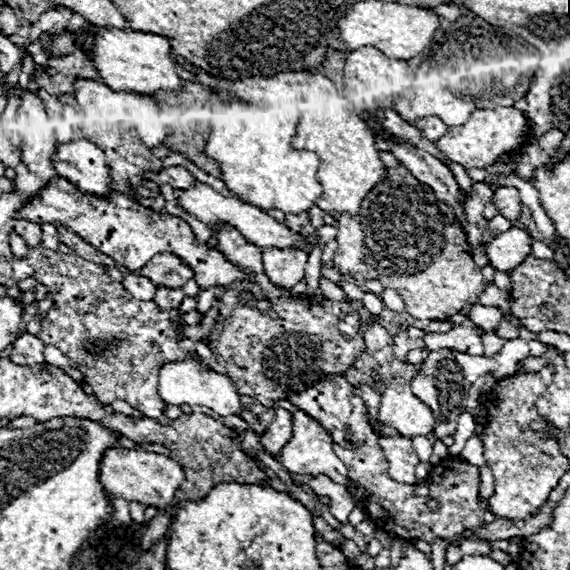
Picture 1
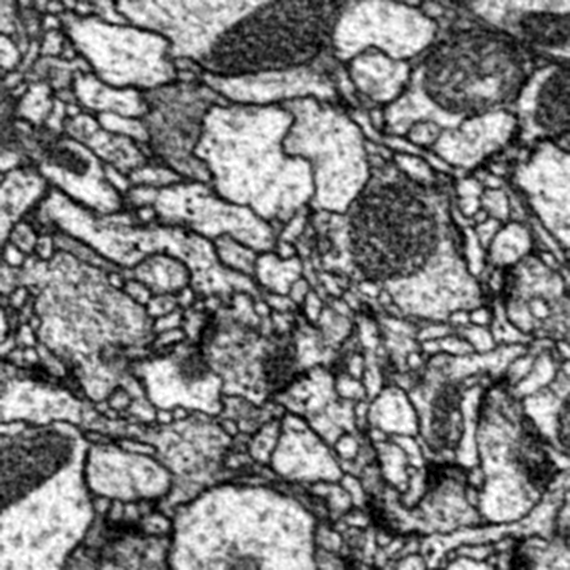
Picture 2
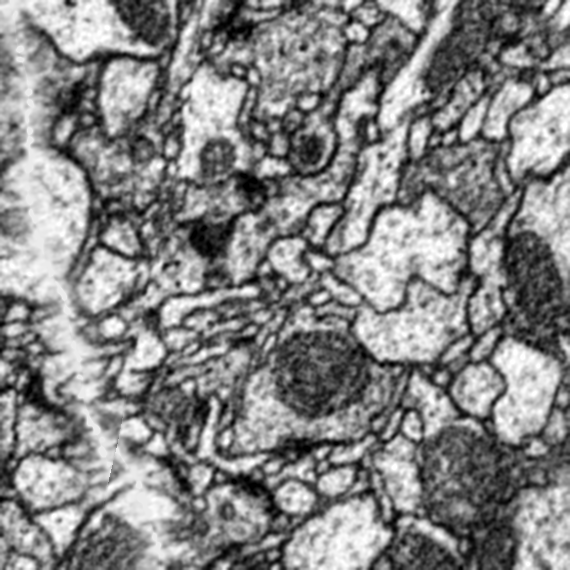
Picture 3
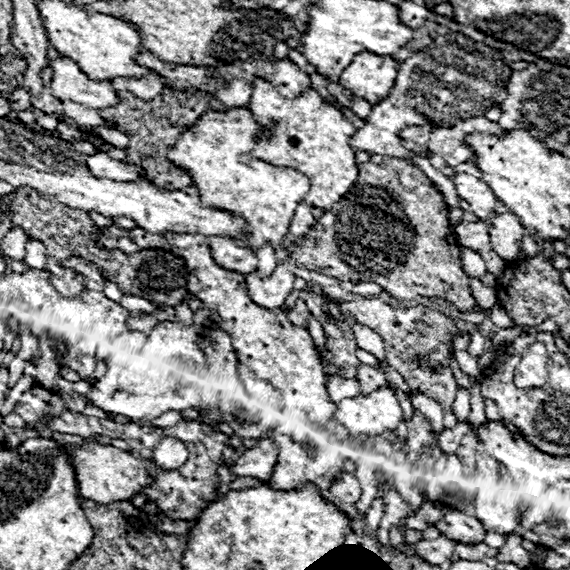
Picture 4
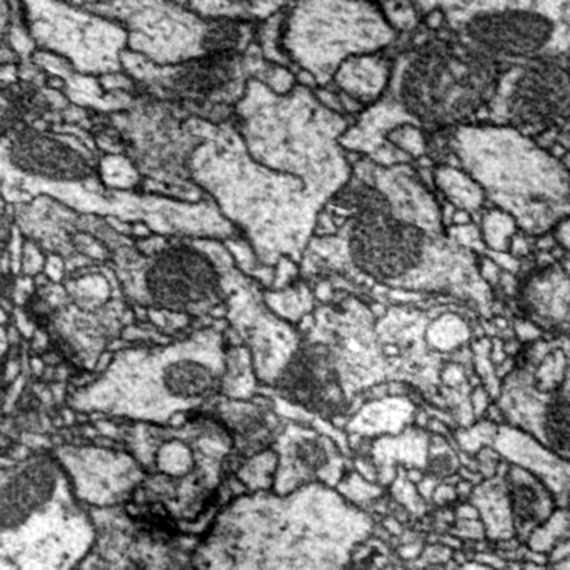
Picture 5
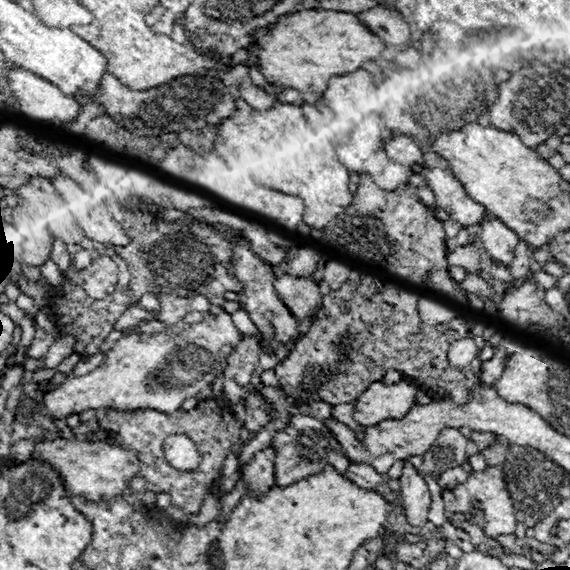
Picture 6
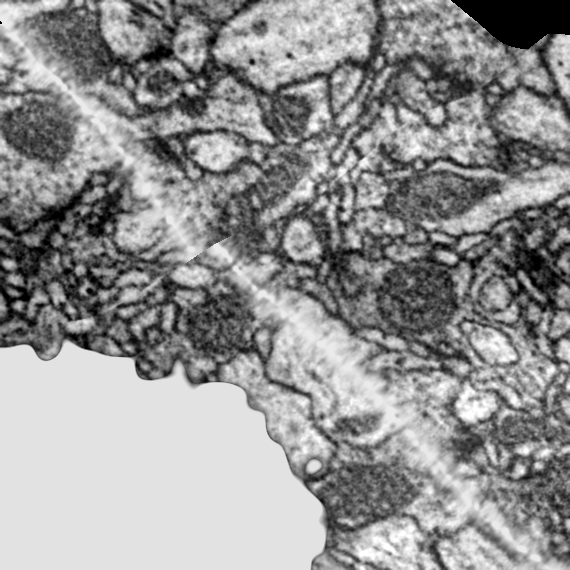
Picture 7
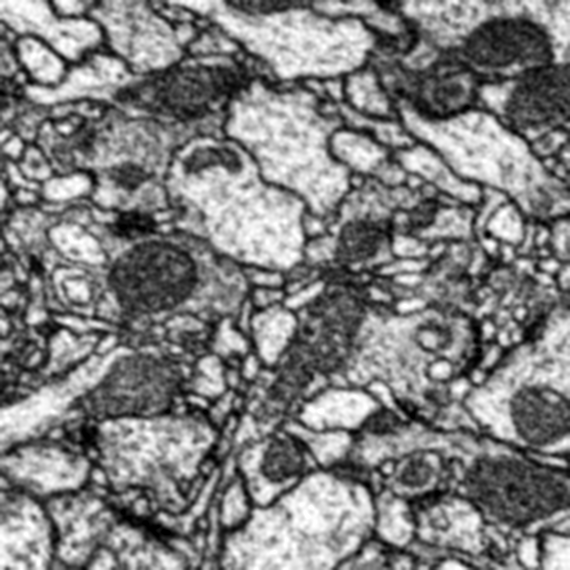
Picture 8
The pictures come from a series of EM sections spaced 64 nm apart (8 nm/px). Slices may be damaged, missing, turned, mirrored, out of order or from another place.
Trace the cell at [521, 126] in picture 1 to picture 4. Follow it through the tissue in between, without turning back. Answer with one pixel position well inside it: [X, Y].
[449, 144]

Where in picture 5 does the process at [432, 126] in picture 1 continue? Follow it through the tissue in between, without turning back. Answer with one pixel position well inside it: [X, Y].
[411, 139]

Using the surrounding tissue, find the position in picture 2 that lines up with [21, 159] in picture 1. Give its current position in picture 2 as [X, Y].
[15, 160]

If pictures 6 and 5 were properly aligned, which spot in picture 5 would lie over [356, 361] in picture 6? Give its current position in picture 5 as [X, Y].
[350, 371]

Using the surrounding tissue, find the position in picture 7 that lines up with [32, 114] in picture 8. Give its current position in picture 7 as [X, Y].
[516, 477]

